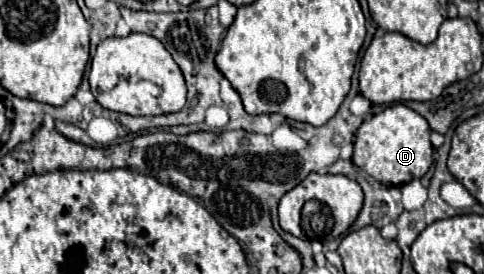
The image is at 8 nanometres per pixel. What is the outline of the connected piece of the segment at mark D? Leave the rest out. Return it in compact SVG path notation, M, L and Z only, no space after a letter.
M394 103L358 127L352 163L362 167L376 181L398 187L412 179L420 179L432 165L432 153L434 149L430 143L430 127L426 119L410 107Z

